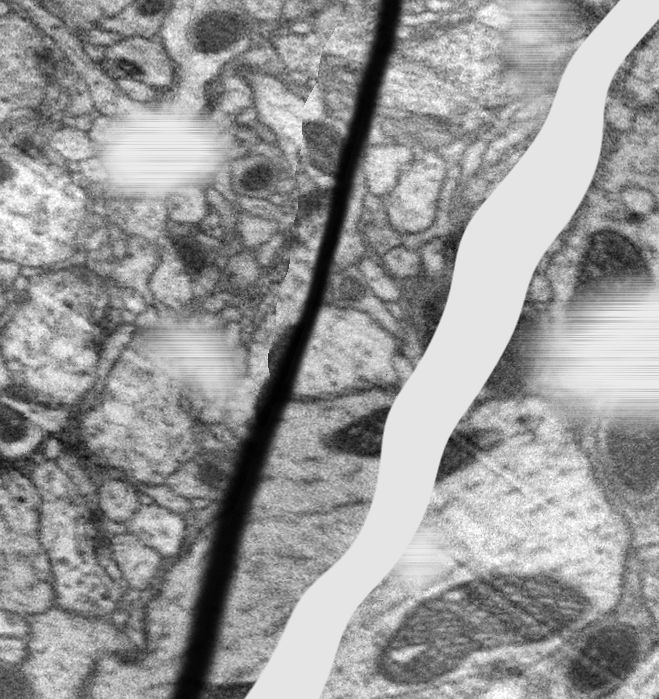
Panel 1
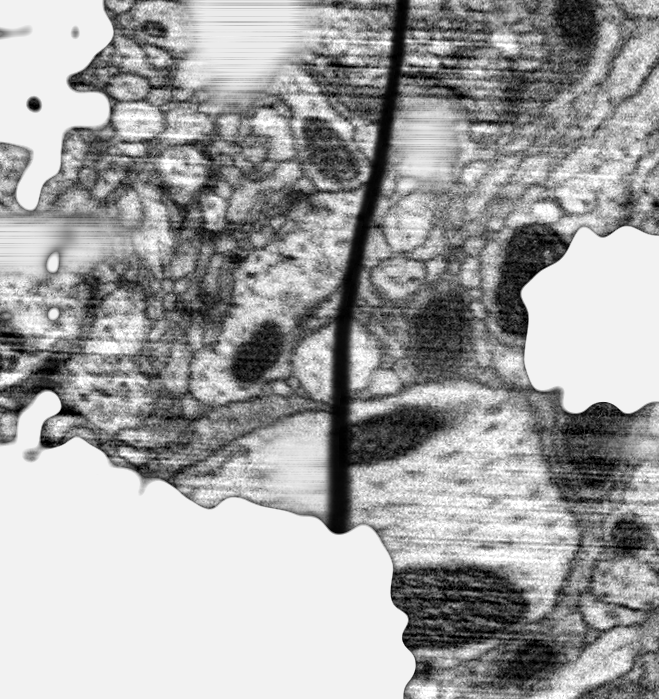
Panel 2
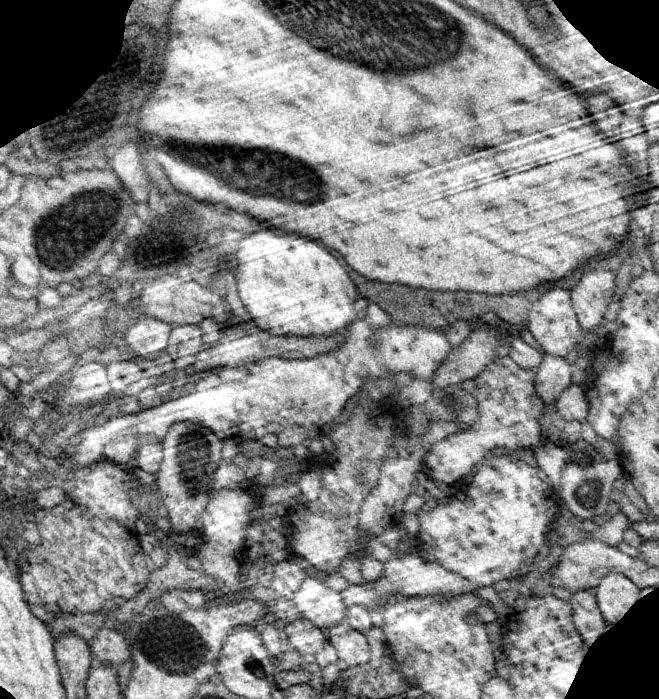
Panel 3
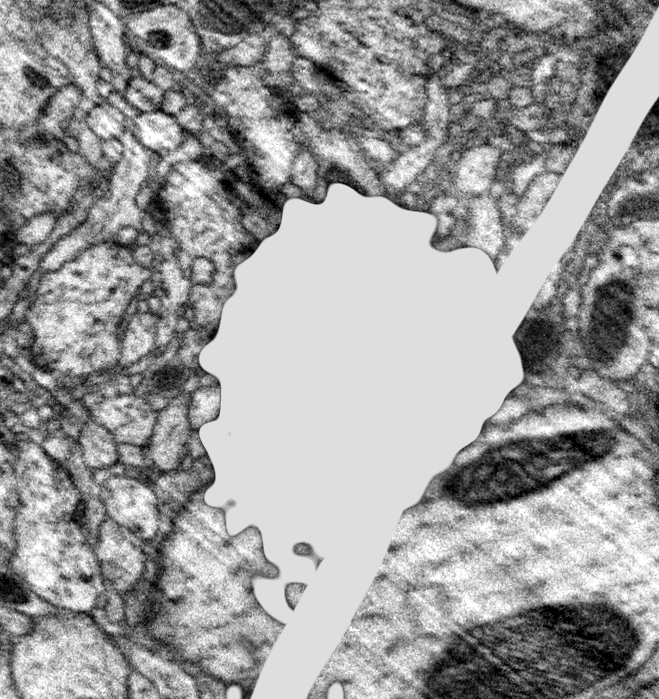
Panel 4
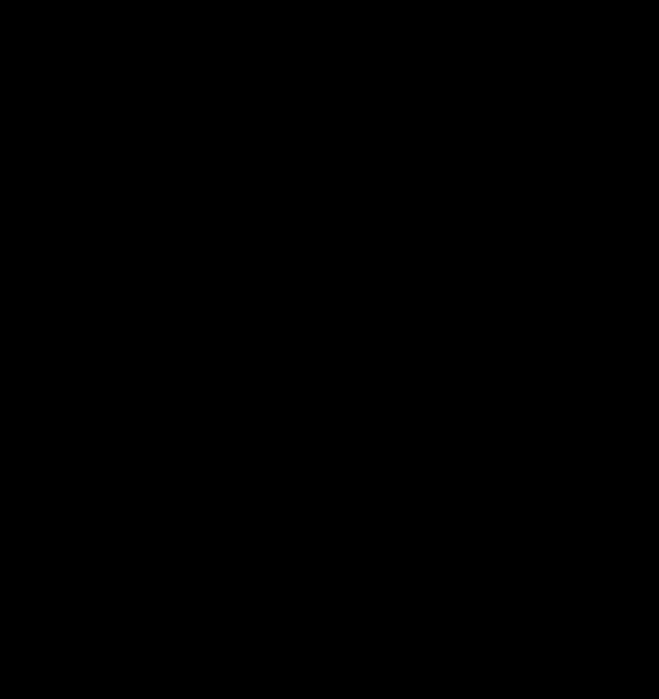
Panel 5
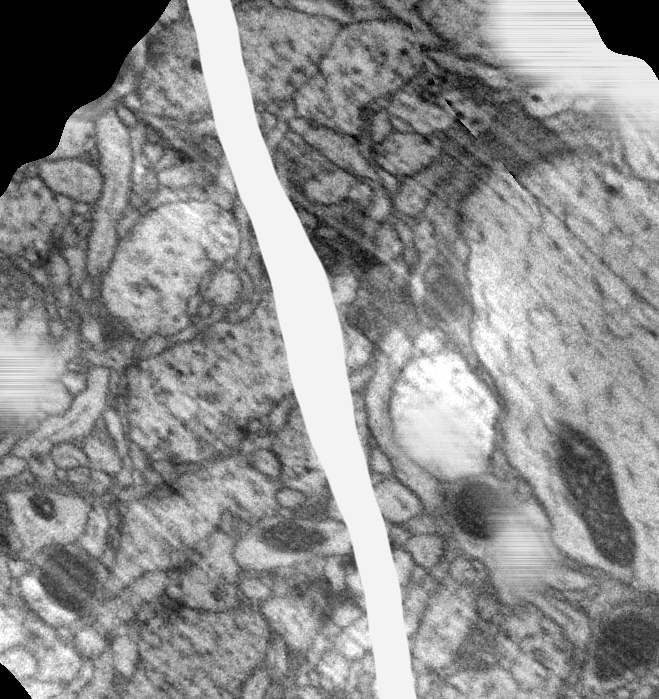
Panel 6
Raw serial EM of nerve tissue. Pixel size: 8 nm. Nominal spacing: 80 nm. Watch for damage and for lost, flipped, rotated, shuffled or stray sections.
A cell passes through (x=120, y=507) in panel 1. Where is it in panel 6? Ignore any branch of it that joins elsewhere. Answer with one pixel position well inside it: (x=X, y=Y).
(x=329, y=188)

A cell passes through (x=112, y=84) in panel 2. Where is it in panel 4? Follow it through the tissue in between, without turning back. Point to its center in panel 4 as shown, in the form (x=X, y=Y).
(x=141, y=93)

